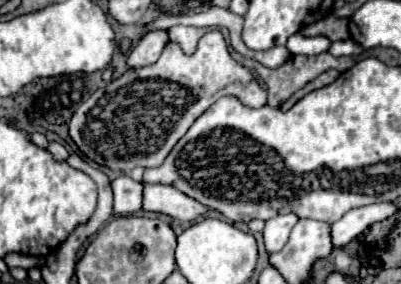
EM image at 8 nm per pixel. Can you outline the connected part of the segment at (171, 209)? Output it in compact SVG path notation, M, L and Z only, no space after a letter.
M145 185L143 209L165 213L183 223L191 223L207 213L205 205L169 185Z

